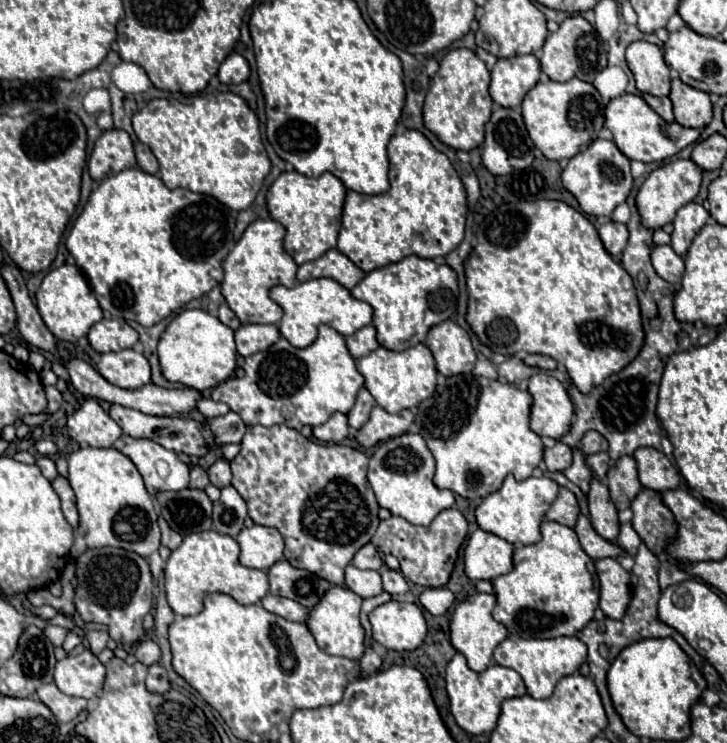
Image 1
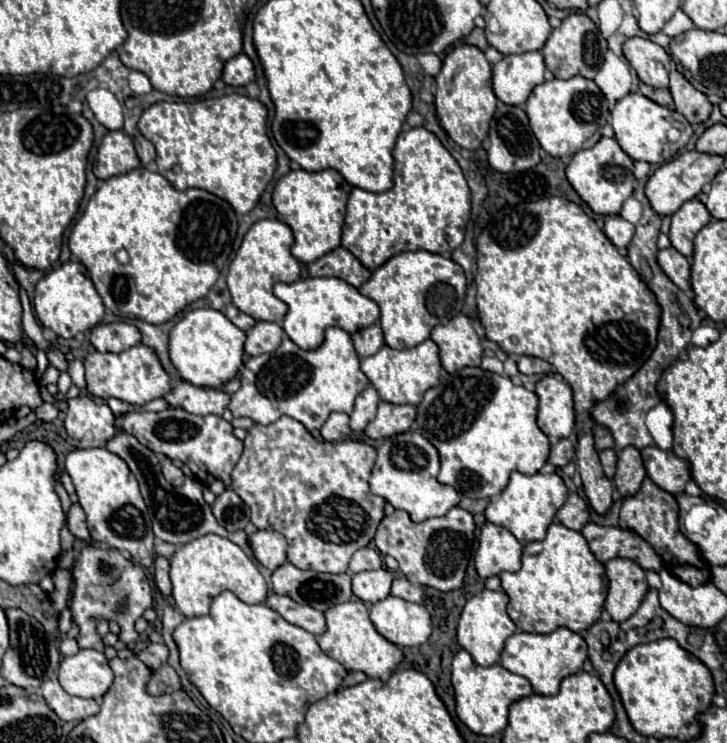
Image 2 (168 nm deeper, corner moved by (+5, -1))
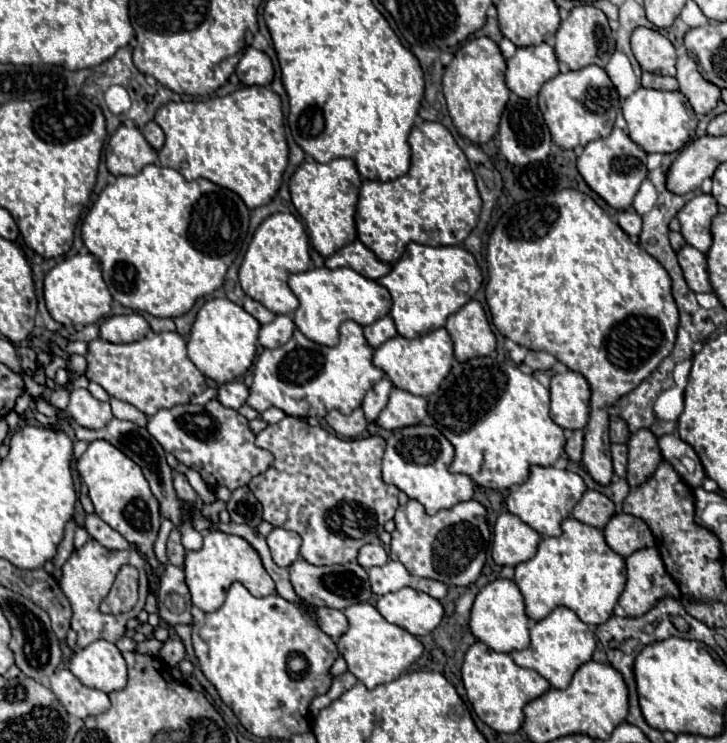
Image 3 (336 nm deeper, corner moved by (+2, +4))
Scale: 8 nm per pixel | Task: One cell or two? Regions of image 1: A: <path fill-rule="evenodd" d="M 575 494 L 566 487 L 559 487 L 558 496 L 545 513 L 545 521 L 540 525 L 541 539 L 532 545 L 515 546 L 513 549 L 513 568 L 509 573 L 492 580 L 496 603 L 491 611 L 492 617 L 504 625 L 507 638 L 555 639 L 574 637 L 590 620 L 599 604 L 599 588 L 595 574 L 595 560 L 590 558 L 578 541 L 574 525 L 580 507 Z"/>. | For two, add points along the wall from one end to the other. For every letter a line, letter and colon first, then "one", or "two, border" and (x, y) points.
A: two, border (545, 520), (553, 520), (573, 528)

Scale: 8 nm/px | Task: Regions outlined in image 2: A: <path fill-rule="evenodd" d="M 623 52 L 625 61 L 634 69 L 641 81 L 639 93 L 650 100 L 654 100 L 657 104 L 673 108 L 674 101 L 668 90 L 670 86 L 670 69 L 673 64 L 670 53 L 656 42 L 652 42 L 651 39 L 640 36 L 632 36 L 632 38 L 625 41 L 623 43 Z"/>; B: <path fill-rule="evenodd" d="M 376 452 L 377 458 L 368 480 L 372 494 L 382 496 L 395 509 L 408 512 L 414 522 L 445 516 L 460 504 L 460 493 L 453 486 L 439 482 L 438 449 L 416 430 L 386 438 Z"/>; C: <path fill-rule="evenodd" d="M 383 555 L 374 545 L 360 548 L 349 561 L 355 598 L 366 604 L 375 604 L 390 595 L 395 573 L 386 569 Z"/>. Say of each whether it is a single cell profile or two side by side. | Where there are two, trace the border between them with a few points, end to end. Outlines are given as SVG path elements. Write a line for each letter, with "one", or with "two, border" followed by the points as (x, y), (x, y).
A: two, border (641, 83), (654, 87), (667, 88)
B: one
C: two, border (384, 566), (378, 569), (358, 571), (351, 574)

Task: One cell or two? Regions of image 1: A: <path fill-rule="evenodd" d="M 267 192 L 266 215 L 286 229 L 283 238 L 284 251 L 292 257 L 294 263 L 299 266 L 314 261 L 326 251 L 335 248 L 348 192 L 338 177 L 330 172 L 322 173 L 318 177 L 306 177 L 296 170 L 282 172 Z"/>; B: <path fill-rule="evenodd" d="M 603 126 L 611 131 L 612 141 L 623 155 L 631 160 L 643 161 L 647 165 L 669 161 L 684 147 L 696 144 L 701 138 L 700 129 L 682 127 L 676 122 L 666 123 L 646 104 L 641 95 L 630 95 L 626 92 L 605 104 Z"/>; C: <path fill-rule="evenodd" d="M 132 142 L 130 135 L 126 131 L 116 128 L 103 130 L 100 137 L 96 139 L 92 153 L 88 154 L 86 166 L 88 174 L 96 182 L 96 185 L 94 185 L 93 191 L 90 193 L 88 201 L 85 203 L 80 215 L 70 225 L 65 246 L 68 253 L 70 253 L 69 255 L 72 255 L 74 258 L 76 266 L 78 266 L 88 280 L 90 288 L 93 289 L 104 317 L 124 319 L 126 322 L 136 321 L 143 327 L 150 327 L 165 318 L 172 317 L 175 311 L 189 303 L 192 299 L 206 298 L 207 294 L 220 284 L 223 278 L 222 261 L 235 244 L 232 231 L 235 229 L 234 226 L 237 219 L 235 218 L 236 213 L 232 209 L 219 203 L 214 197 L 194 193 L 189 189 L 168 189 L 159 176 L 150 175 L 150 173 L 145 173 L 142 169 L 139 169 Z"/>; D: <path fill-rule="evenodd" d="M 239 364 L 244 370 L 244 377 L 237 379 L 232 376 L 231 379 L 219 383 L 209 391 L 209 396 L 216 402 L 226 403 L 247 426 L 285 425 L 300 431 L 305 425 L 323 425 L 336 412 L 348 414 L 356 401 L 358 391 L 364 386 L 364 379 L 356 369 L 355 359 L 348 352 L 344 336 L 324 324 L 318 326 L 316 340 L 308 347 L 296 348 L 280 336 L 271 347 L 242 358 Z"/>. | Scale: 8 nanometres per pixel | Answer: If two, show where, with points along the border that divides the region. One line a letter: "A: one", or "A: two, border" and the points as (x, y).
A: one
B: one
C: two, border (136, 166), (124, 168), (96, 183)
D: one

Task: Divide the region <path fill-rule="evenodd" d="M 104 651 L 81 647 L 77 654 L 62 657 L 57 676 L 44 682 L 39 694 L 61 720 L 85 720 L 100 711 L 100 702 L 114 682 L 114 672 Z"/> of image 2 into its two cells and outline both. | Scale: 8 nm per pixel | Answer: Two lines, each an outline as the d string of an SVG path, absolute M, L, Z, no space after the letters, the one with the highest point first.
M81 647L77 654L62 657L57 677L72 696L101 702L114 682L114 672L104 651Z
M58 677L50 678L39 689L39 694L47 701L61 720L85 720L100 711L100 702L72 696L63 690Z

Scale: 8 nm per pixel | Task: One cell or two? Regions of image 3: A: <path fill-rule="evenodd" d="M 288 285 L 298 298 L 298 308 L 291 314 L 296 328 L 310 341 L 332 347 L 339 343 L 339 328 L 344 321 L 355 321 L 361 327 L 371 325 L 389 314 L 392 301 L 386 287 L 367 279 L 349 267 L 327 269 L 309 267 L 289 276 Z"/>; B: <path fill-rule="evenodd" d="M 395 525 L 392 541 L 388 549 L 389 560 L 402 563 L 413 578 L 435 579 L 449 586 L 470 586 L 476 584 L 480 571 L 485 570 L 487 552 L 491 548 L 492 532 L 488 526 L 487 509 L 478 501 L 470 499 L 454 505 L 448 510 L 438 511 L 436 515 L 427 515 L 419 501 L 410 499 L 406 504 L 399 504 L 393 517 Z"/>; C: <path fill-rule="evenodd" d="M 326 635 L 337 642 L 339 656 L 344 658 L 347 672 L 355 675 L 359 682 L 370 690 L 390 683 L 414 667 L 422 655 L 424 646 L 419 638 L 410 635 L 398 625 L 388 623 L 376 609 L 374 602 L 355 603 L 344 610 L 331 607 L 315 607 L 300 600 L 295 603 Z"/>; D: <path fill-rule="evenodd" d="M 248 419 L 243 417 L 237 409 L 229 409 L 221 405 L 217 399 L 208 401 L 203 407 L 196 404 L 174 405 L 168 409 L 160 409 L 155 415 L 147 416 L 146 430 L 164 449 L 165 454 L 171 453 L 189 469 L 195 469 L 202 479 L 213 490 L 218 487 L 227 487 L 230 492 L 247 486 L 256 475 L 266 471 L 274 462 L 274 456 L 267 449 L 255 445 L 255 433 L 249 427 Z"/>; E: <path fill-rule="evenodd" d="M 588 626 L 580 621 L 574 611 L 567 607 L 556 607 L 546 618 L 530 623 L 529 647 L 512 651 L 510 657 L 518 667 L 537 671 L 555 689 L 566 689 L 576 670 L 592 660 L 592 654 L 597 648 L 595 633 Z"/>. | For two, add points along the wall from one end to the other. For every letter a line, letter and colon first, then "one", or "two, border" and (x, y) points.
A: one
B: one
C: two, border (343, 610), (347, 626), (337, 641)
D: one
E: one

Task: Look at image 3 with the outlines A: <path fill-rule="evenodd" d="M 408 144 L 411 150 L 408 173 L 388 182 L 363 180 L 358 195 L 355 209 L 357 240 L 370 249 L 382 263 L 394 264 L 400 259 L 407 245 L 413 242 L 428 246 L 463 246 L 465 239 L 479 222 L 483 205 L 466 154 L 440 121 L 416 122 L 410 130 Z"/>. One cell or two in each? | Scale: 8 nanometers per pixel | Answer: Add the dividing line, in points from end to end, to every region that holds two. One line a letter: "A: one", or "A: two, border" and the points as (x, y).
A: one

